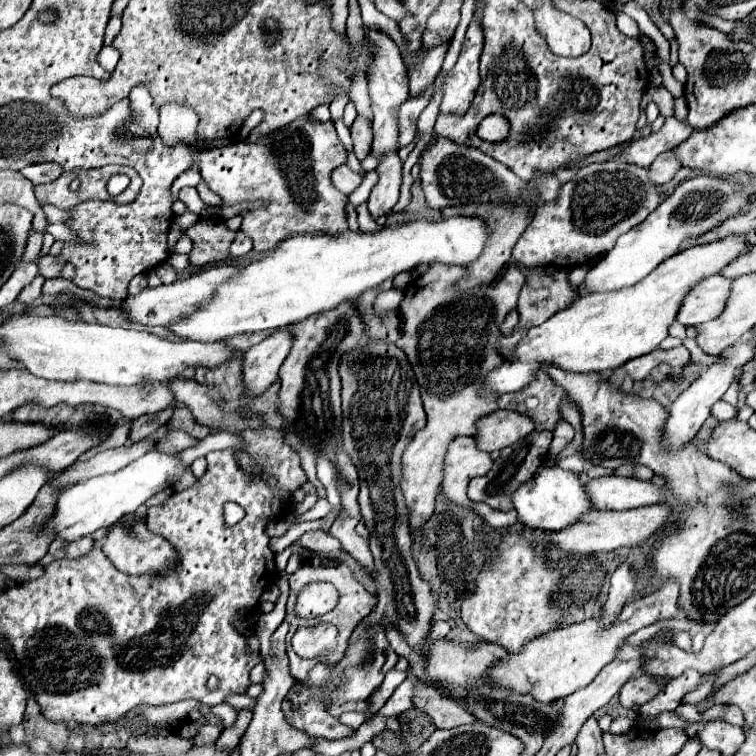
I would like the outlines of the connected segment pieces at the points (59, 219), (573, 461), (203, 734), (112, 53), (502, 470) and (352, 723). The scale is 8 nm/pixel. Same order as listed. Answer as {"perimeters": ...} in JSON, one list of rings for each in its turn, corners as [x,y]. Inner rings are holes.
{"perimeters":[[[[51,205],[41,206],[49,224],[67,223],[71,217],[70,210],[59,210]]],[[[570,455],[570,457],[562,459],[562,461],[558,461],[558,465],[564,467],[564,469],[576,469],[578,473],[584,471],[584,461],[582,461],[582,457],[578,457],[578,455]]],[[[203,725],[195,736],[194,746],[207,746],[215,743],[224,729],[224,725]]],[[[104,45],[102,51],[100,51],[100,55],[98,55],[98,63],[106,71],[112,71],[116,67],[116,63],[118,63],[118,57],[120,57],[120,53],[116,49],[112,49],[112,45]]],[[[532,431],[528,437],[524,437],[524,441],[518,441],[516,445],[502,449],[500,457],[494,461],[492,471],[484,477],[476,477],[476,479],[470,481],[468,499],[474,501],[474,503],[486,503],[486,505],[490,505],[492,509],[498,509],[498,511],[512,509],[514,507],[512,505],[512,493],[520,485],[524,485],[526,481],[532,479],[534,471],[544,463],[546,455],[548,455],[550,443],[552,443],[552,431]]],[[[348,711],[342,713],[338,719],[340,719],[343,725],[357,730],[366,721],[366,715],[364,713],[358,713],[358,711]]]]}

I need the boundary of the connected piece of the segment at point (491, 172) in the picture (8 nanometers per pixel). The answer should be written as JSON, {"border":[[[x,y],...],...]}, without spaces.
{"border":[[[436,137],[436,143],[426,147],[418,159],[422,189],[426,195],[426,203],[434,209],[444,209],[462,203],[500,203],[500,201],[516,201],[520,197],[526,181],[520,181],[506,165],[488,157],[480,149],[458,145],[448,137]]]}

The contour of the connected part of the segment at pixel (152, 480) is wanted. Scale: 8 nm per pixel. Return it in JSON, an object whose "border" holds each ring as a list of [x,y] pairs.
{"border":[[[154,449],[152,453],[146,453],[144,457],[136,459],[134,463],[126,465],[124,469],[120,469],[116,473],[92,477],[92,479],[86,479],[72,487],[62,489],[62,493],[58,495],[56,511],[54,511],[48,527],[52,527],[54,533],[62,535],[66,541],[74,541],[82,535],[90,535],[96,529],[110,527],[120,517],[134,513],[152,495],[164,491],[166,487],[172,487],[186,471],[188,471],[188,465],[184,465],[178,459],[178,451],[166,453],[162,449]]]}

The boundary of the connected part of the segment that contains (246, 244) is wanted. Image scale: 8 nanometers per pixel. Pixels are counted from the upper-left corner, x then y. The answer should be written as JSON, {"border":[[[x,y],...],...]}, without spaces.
{"border":[[[238,231],[238,233],[236,233],[236,239],[232,241],[232,247],[230,247],[232,257],[242,257],[242,255],[246,255],[250,249],[252,249],[252,239],[248,239],[248,237],[244,235],[244,231]]]}

